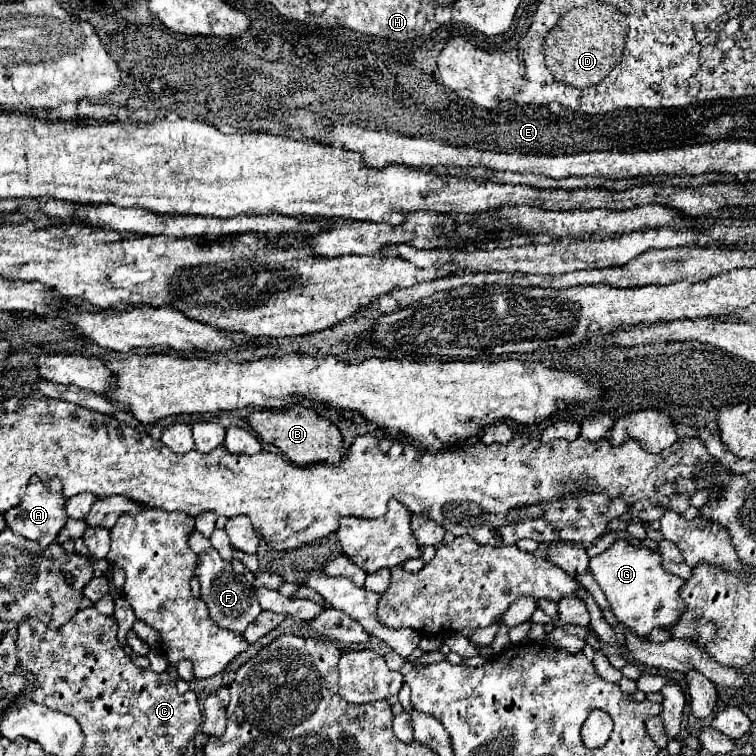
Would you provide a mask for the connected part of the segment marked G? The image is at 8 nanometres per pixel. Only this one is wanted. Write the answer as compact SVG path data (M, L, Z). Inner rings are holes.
M617 539L607 551L591 559L589 569L617 619L625 623L635 635L647 637L653 629L671 631L671 627L675 627L675 623L679 623L683 617L685 607L679 591L685 581L663 569L659 551L651 551L643 545L635 549L631 543Z

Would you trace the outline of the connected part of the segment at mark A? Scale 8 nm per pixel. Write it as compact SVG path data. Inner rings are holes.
M31 477L29 485L27 485L25 497L19 501L17 507L13 507L11 511L5 513L5 523L7 523L7 527L15 535L23 535L27 539L37 541L41 547L47 547L47 545L51 545L55 541L59 529L67 521L67 515L63 511L63 507L65 507L65 499L61 497L61 485L59 485L59 481L51 483L51 489L49 489L49 487L45 487L41 483L39 477Z

